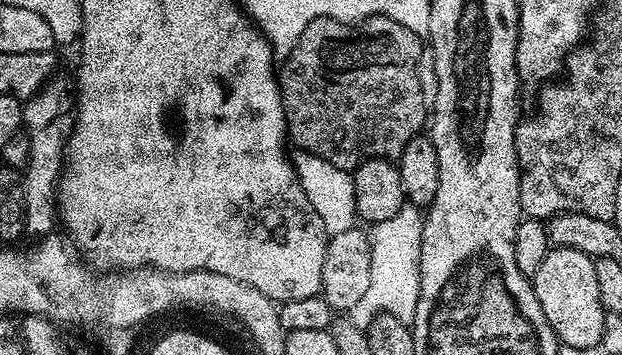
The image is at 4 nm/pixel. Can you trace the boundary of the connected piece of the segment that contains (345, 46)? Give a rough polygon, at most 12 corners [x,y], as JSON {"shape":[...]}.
{"shape":[[311,21],[278,73],[297,150],[356,170],[426,125],[421,34]]}

